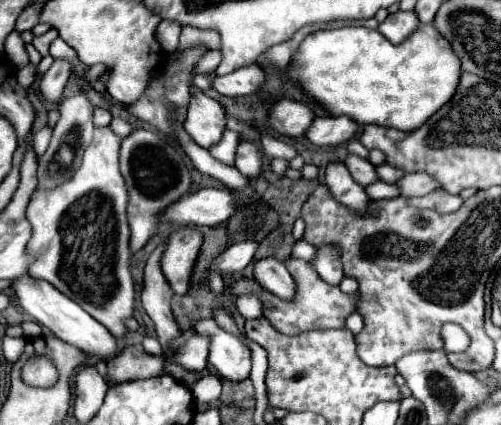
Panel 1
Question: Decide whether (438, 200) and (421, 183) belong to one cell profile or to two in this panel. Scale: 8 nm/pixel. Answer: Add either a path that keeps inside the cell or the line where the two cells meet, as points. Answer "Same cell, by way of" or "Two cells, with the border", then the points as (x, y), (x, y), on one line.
Two cells, with the border (407, 198), (427, 196), (428, 194), (430, 194), (430, 192), (433, 192), (434, 190), (437, 190), (441, 187)

